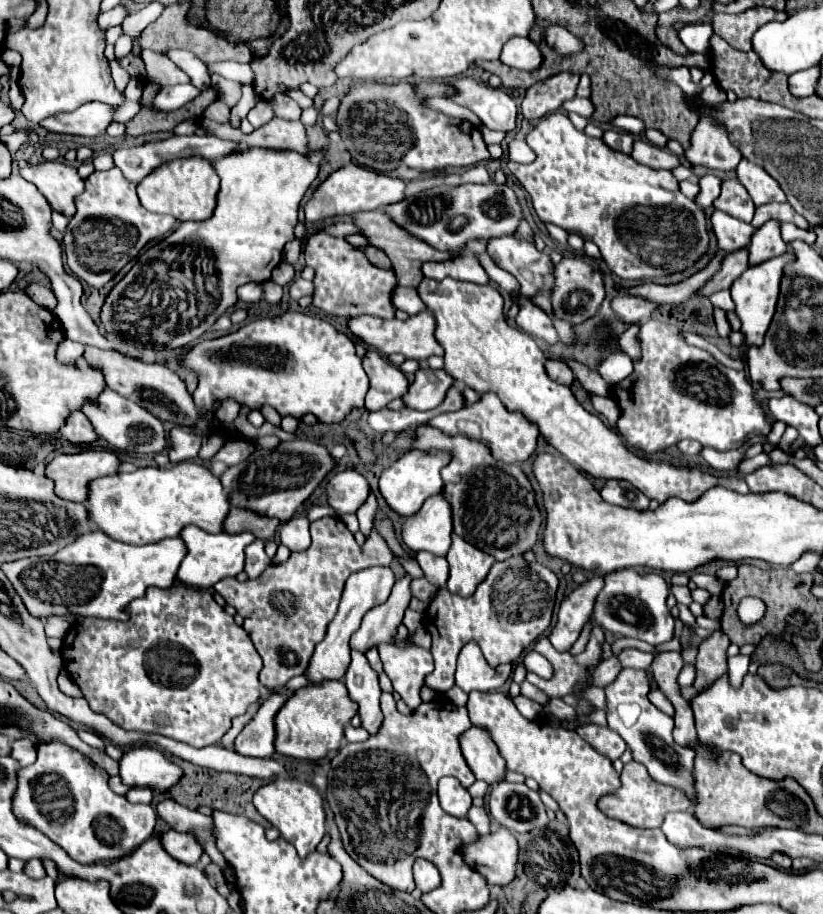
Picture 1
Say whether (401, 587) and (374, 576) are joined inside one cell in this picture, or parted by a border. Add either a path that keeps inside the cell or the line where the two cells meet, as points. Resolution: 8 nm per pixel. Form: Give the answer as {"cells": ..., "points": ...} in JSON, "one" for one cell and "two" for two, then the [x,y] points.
{"cells":"two","points":[[352,650],[349,643],[351,635],[359,629],[365,613],[369,609],[387,601],[396,581]]}

